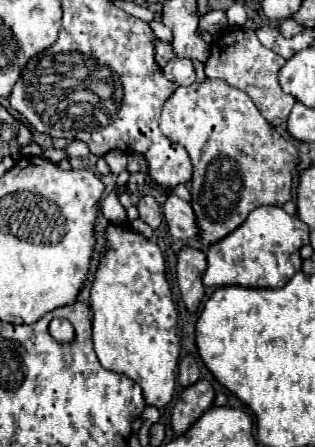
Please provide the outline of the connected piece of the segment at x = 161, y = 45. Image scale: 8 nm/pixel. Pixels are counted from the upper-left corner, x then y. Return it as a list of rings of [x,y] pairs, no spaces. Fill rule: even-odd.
[[[155,40],[155,62],[165,68],[165,64],[175,57],[173,46],[169,42],[163,40]]]

